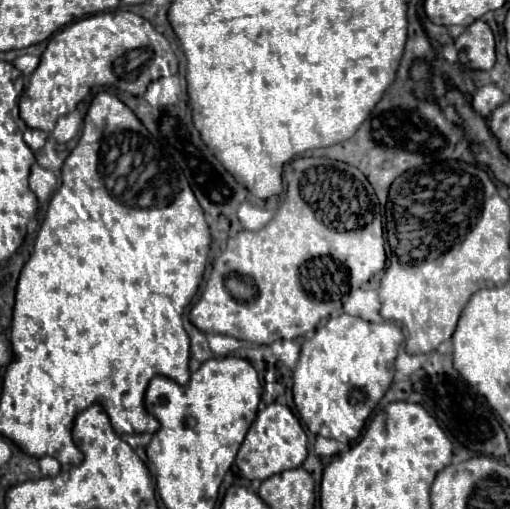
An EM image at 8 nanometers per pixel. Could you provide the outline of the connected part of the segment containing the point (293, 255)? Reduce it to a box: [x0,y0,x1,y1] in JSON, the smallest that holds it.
[190,157,384,345]

